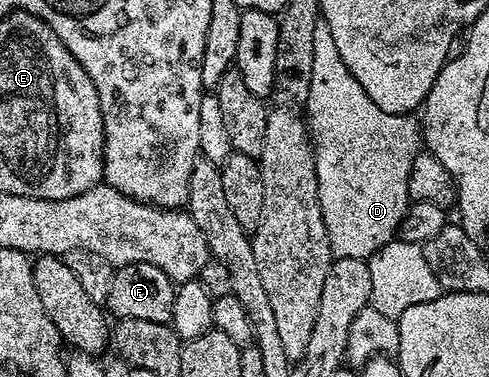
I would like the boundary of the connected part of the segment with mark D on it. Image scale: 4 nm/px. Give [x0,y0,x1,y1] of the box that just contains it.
[304,19,424,259]

